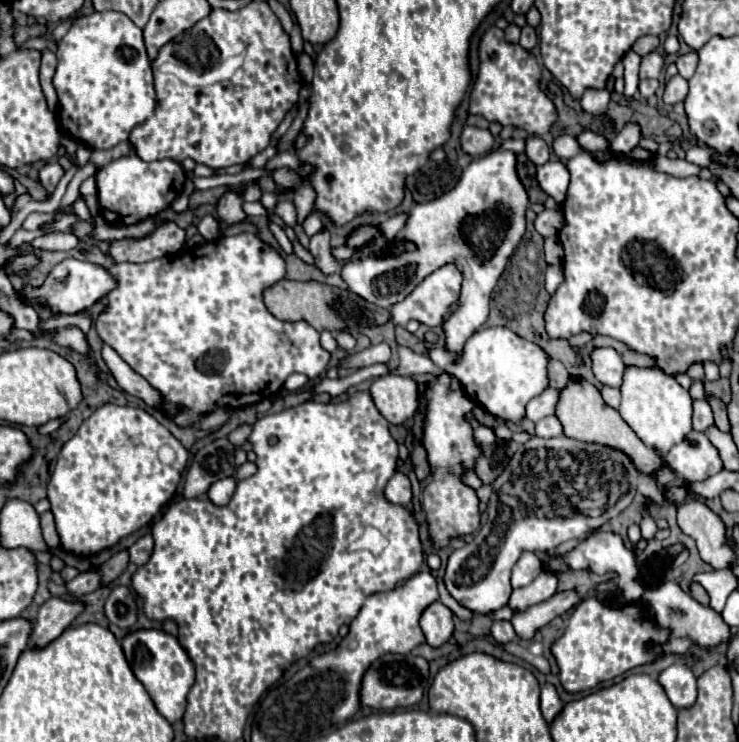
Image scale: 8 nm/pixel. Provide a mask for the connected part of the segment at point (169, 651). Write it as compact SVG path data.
M135 630L121 640L121 646L135 678L145 686L157 712L171 724L181 720L187 706L187 694L195 684L195 664L185 648L181 648L179 640L165 630Z

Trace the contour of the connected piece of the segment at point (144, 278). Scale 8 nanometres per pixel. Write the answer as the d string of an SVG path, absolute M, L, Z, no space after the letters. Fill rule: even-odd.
M239 232L235 236L225 236L225 238L207 242L205 246L197 248L197 254L195 254L195 250L183 250L181 256L163 256L161 260L149 260L145 264L121 262L121 264L111 264L109 270L119 280L119 286L113 292L107 294L107 308L95 320L97 332L105 340L105 344L109 344L137 374L141 374L153 388L157 388L171 404L183 406L183 412L175 418L175 424L179 428L195 426L201 416L211 414L219 406L227 406L227 402L229 402L229 408L241 408L241 406L255 404L255 402L259 402L263 398L269 398L273 394L279 394L281 388L283 388L283 384L285 384L285 378L289 374L293 374L293 372L301 372L301 374L305 374L305 376L309 376L313 380L313 378L321 378L325 374L325 370L327 370L329 352L321 348L321 344L319 344L319 332L313 326L309 326L307 322L295 322L295 324L283 322L283 320L275 318L267 310L267 306L263 302L263 292L265 292L265 288L271 288L273 284L277 284L279 280L285 278L285 260L273 248L265 246L251 232Z

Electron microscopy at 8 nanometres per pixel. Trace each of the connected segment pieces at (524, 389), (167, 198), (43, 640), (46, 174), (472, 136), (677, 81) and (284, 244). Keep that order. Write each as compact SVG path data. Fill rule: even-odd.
M503 326L477 330L459 354L445 348L431 348L429 358L441 370L453 374L473 402L483 406L489 414L513 424L521 424L525 420L525 404L533 400L533 396L541 396L541 392L549 386L549 354L535 342L523 340Z
M137 154L113 160L107 166L101 166L95 174L101 216L107 220L107 224L113 224L113 214L121 218L131 218L133 222L147 220L167 210L171 202L183 192L185 182L185 170L175 160L145 162Z
M49 598L37 612L37 618L33 622L31 630L31 642L29 648L41 650L49 642L53 642L57 636L67 630L67 626L73 622L73 618L83 610L81 602L75 600L61 600L61 598Z
M49 162L49 164L45 164L45 166L41 168L41 172L39 172L39 178L41 178L43 188L51 194L51 192L55 190L55 186L59 184L59 180L61 180L63 174L65 174L65 170L61 168L59 162Z
M465 126L461 134L461 146L471 156L483 156L493 150L495 136L489 130L481 130L475 126Z
M677 74L677 76L673 76L671 82L665 86L663 102L669 104L669 106L673 106L673 104L685 100L685 96L687 96L687 80Z
M269 220L269 229L276 238L282 251L286 254L293 254L293 246L282 228L276 226L271 220Z

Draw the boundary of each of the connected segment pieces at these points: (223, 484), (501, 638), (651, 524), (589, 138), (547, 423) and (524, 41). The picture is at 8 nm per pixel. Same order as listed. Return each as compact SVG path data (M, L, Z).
M235 478L219 480L219 482L215 482L215 484L209 488L207 496L209 496L209 500L211 500L213 504L217 504L217 506L227 506L229 500L231 500L231 496L233 496L233 492L235 492L235 486L237 486L237 480L235 480Z
M493 620L491 636L495 638L495 642L499 642L499 644L507 644L507 642L515 640L517 634L515 634L511 622L507 622L507 620Z
M649 514L643 516L643 520L641 520L641 534L643 534L643 538L645 538L645 540L651 540L651 538L655 536L655 532L657 532L655 520L653 520Z
M587 130L587 132L583 132L579 138L579 144L587 150L587 152L593 152L593 150L601 150L601 148L609 148L609 144L607 144L607 140L603 138L603 136L599 136L599 134L595 134L595 132L591 132L591 130Z
M547 416L537 422L535 434L541 438L555 438L555 436L563 436L563 428L561 428L561 422L557 420L557 416Z
M525 26L521 28L521 42L519 42L523 48L533 48L537 44L537 34L531 26Z

